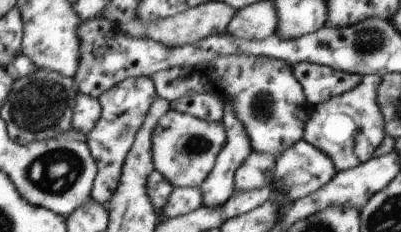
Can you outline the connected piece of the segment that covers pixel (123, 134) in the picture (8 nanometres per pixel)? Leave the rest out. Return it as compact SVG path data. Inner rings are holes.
M128 77L120 81L118 85L110 87L106 93L98 97L100 103L100 119L94 125L92 131L86 133L86 141L90 145L90 157L98 161L98 179L94 179L94 199L98 205L108 209L110 199L114 199L114 191L118 191L118 181L122 173L122 163L134 143L134 137L144 123L144 117L152 105L152 101L158 99L158 91L154 81L148 77Z

